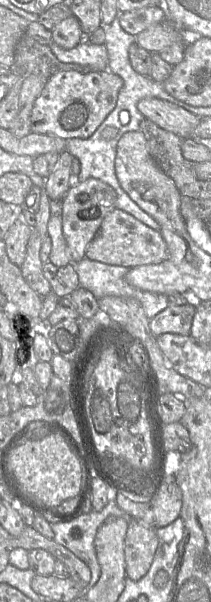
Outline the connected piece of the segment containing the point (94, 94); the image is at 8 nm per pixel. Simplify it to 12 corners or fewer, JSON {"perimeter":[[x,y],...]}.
{"perimeter":[[109,71],[52,75],[31,131],[88,139],[114,110]]}

